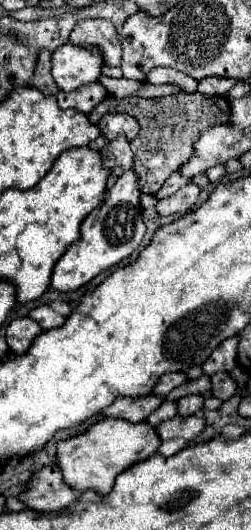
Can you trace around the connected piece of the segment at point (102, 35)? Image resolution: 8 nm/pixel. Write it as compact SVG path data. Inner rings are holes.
M82 19L70 33L74 45L98 45L104 51L106 65L118 65L122 57L122 47L112 23L104 19Z

